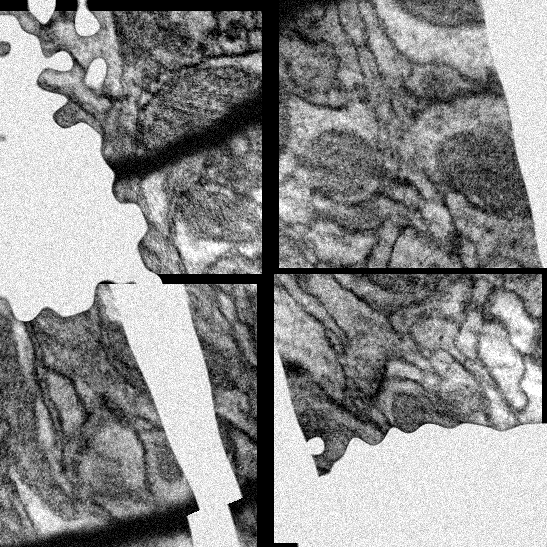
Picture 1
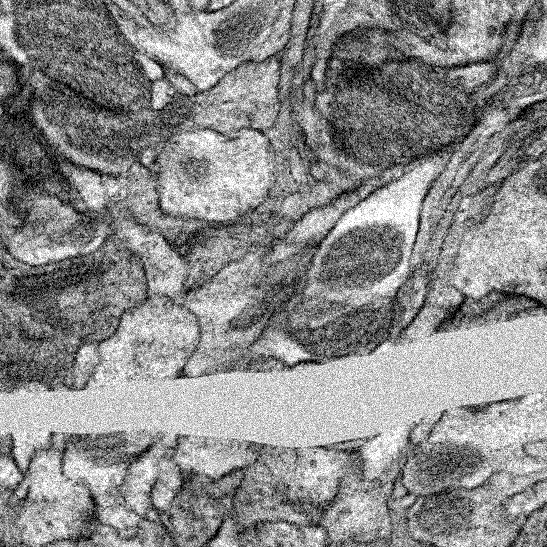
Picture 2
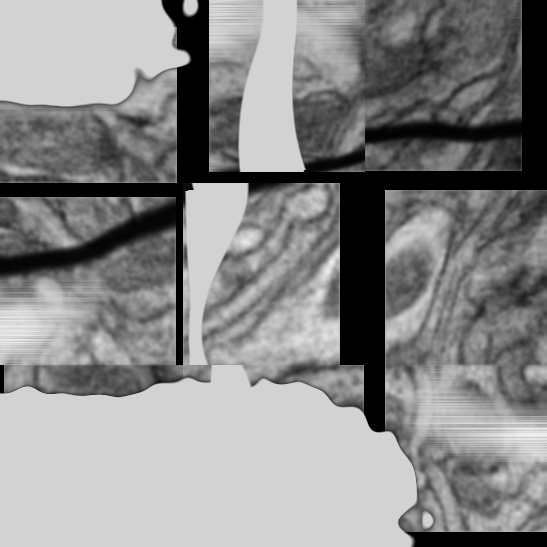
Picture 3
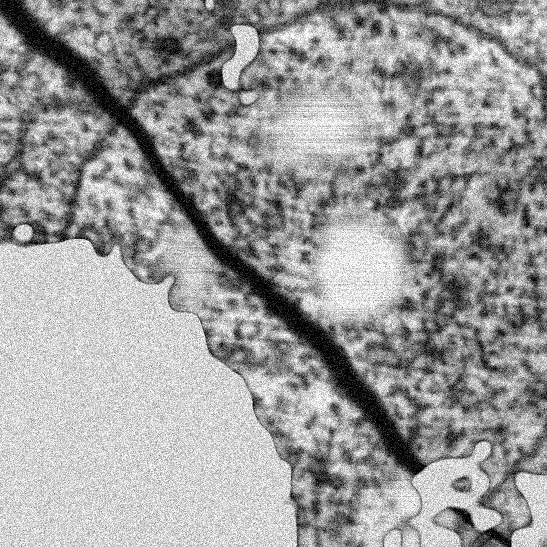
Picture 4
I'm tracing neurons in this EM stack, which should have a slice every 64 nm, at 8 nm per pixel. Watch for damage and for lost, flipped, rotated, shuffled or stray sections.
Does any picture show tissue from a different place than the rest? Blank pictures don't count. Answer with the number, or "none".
4

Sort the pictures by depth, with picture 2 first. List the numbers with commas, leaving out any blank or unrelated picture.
2, 3, 1

